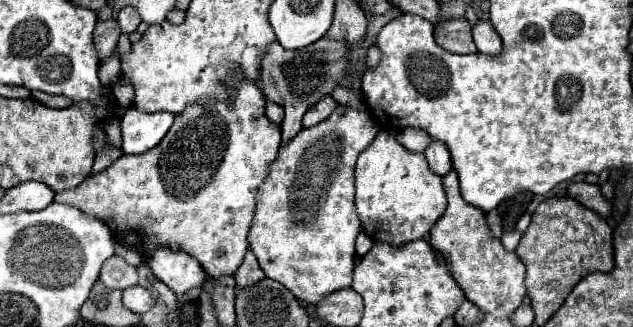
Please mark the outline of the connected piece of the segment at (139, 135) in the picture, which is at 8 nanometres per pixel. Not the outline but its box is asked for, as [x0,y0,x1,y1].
[121,107,173,155]

